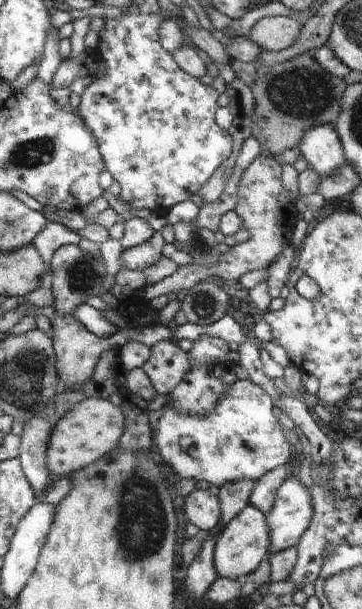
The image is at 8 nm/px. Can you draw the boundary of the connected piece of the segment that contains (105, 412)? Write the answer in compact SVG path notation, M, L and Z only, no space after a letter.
M83 399L73 406L63 419L57 421L57 425L49 435L47 469L51 478L67 476L96 463L97 459L119 446L123 431L125 431L125 417L119 407L105 399Z

